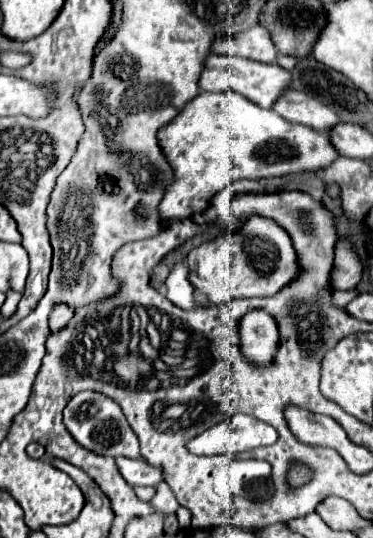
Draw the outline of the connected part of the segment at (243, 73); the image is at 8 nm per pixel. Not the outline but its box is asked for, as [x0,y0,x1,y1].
[198,55,290,109]

